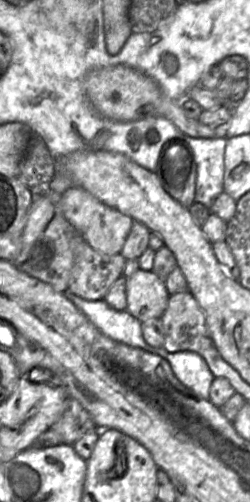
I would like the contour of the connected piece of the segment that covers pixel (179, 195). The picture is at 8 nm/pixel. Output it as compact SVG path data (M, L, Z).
M172 139L164 143L155 173L163 189L182 206L188 208L194 202L197 164L186 141Z

